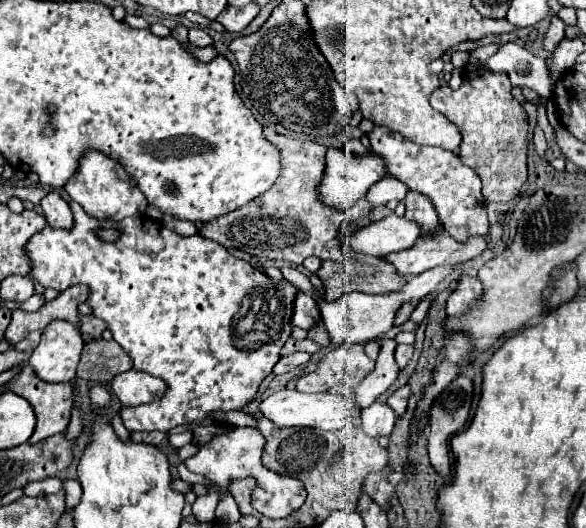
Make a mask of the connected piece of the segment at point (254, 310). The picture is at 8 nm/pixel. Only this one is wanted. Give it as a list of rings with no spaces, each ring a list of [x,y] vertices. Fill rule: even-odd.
[[[70,202],[70,208],[72,208],[72,214],[74,214],[74,228],[72,230],[56,230],[56,228],[48,228],[46,226],[42,232],[38,232],[36,236],[30,238],[30,242],[26,246],[26,252],[28,252],[30,260],[32,260],[32,276],[44,288],[64,291],[73,285],[88,284],[90,290],[92,290],[88,304],[94,308],[94,316],[102,318],[110,326],[114,340],[128,352],[128,356],[134,362],[134,368],[136,370],[144,370],[148,374],[154,374],[154,376],[162,378],[168,384],[168,390],[166,390],[166,394],[160,400],[156,400],[152,404],[136,406],[136,408],[124,406],[120,410],[124,426],[128,430],[140,430],[140,432],[144,432],[144,430],[164,430],[164,432],[168,432],[170,428],[188,424],[192,420],[206,418],[210,410],[240,410],[242,406],[246,406],[256,396],[260,382],[272,372],[274,364],[280,360],[280,348],[284,346],[284,342],[288,340],[288,336],[292,332],[290,320],[292,320],[292,306],[294,306],[294,298],[298,294],[298,288],[294,284],[286,282],[286,280],[272,280],[272,278],[268,278],[260,270],[252,268],[248,262],[228,254],[226,248],[222,248],[220,244],[216,244],[212,240],[206,240],[206,238],[202,238],[198,234],[194,234],[194,236],[178,236],[174,230],[164,228],[164,224],[160,224],[160,222],[156,222],[156,220],[152,220],[152,218],[148,218],[144,214],[128,216],[128,218],[124,218],[120,222],[114,222],[114,220],[98,220],[98,218],[88,216],[82,210],[82,206],[76,204],[76,202]],[[98,228],[118,228],[118,230],[122,230],[122,236],[120,236],[118,242],[106,244],[106,242],[96,238],[94,232]]]

